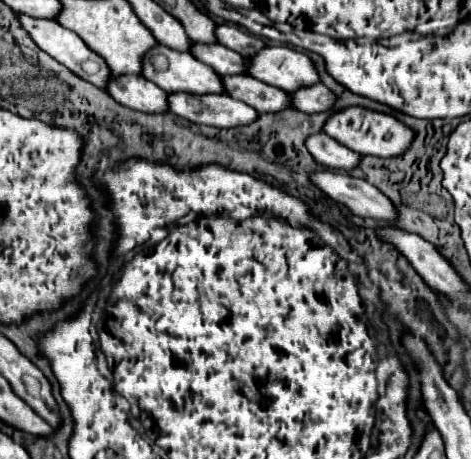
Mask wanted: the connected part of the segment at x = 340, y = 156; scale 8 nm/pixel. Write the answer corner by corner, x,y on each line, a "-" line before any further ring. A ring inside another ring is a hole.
317,133
307,139
307,149
313,155
313,159
323,165
325,169
335,171
353,171
359,167
361,155
347,149
345,145
339,145
333,137
327,137
327,133

